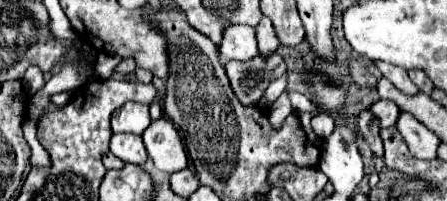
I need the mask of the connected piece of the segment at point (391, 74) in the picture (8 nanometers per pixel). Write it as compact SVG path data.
M383 61L377 63L377 67L383 73L383 77L387 77L401 93L405 93L405 95L417 95L419 93L419 89L415 89L415 85L411 83L411 79L407 77L407 71L405 69L399 69L395 65L387 65Z

